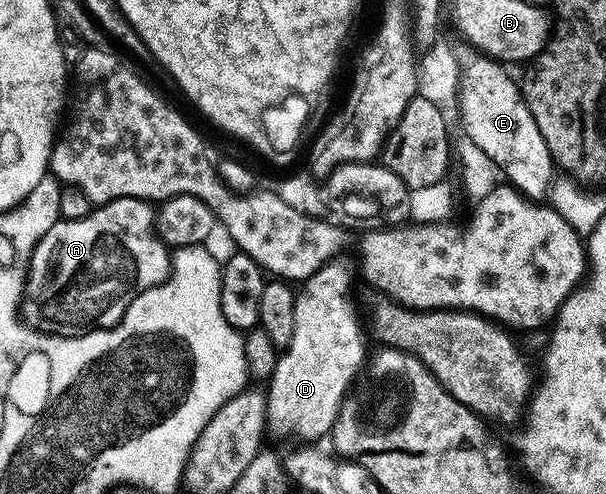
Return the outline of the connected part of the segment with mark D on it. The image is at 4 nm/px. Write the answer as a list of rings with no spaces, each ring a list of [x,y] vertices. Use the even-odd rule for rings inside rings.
[[[340,262],[325,263],[322,269],[315,271],[309,279],[303,280],[296,291],[294,337],[290,345],[283,348],[278,365],[266,387],[267,430],[271,434],[273,431],[280,439],[286,438],[287,435],[300,439],[296,441],[316,441],[312,439],[320,439],[323,435],[325,438],[332,430],[340,406],[344,404],[345,395],[348,394],[357,376],[361,374],[366,362],[365,332],[362,330],[361,320],[360,323],[356,320],[356,311],[352,308],[352,301],[348,297],[348,289],[352,285],[352,271],[346,264]]]

